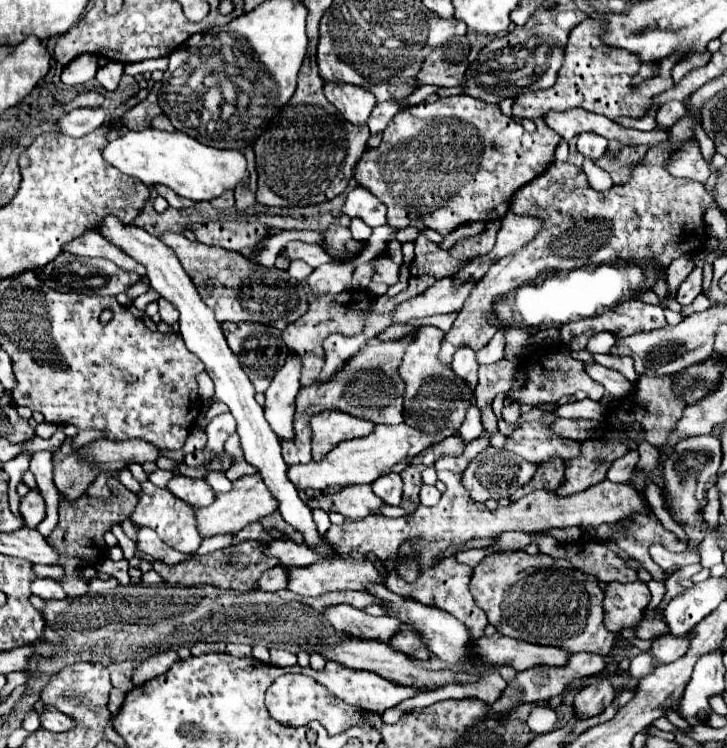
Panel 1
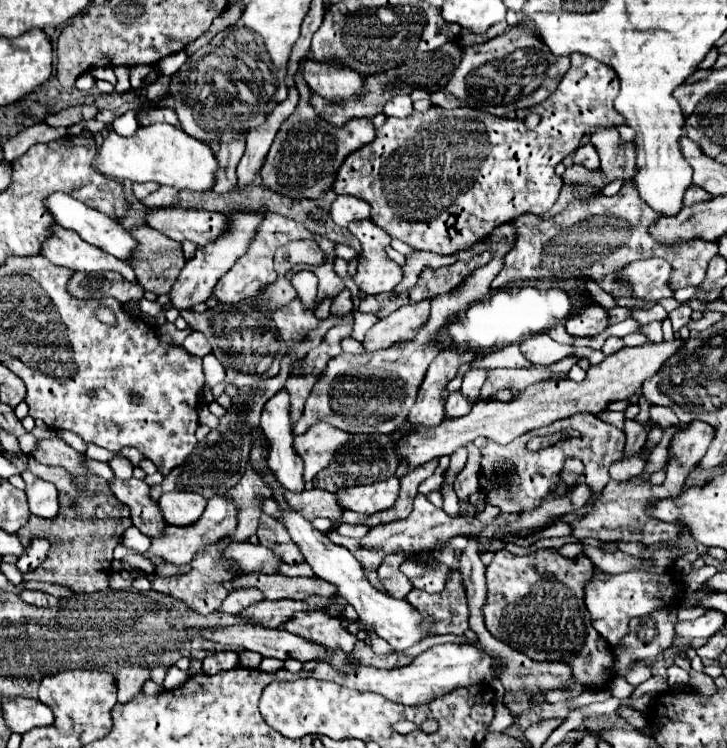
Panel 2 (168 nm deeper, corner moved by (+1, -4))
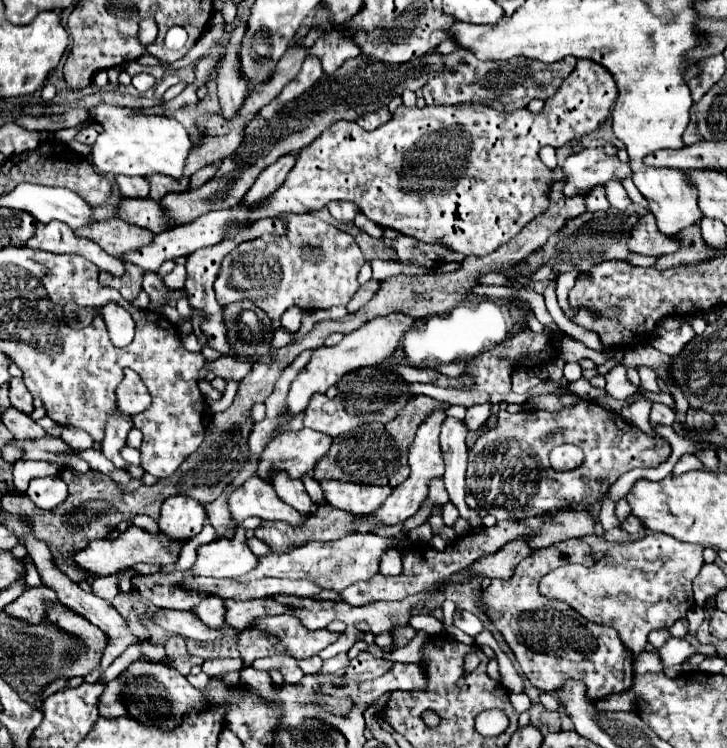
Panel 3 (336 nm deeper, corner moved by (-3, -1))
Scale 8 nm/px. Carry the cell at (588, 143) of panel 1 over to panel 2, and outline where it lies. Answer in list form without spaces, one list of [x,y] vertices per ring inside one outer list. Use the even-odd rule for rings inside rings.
[[[587,143],[587,145],[581,145],[573,153],[573,163],[583,165],[585,169],[599,169],[599,155],[597,155],[595,147],[591,143]]]

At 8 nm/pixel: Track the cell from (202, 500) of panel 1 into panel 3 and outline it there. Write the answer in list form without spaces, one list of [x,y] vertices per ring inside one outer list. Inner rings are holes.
[[[171,496],[161,506],[159,530],[169,538],[189,540],[203,528],[207,512],[203,504],[189,496]]]

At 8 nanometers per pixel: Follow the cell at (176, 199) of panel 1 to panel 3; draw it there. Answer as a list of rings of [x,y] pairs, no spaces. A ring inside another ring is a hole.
[[[117,176],[121,194],[125,198],[147,198],[149,196],[149,182],[147,178],[127,178],[127,176]]]

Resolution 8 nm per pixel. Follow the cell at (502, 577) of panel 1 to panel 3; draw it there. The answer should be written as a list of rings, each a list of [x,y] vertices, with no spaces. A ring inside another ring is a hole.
[[[563,540],[555,546],[535,550],[517,564],[509,580],[491,580],[487,594],[483,594],[487,598],[487,616],[511,646],[523,674],[543,692],[559,690],[567,680],[579,680],[587,686],[587,698],[599,700],[609,694],[627,692],[633,686],[635,656],[621,644],[619,636],[583,618],[567,602],[543,598],[539,592],[543,574],[565,564],[591,566],[593,562],[591,548],[583,540]]]

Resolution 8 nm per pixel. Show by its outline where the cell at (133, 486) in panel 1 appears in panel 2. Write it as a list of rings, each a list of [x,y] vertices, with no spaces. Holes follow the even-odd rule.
[[[87,457],[87,467],[91,469],[93,475],[99,475],[99,477],[103,477],[103,479],[107,479],[107,481],[111,481],[111,477],[115,477],[115,475],[111,473],[111,467],[109,467],[107,463],[95,461],[95,459],[91,459],[91,457]]]

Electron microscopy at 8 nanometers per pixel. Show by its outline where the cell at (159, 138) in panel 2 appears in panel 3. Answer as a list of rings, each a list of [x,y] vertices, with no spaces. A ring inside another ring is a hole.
[[[99,104],[89,108],[95,114],[95,122],[103,124],[103,134],[93,144],[93,164],[103,174],[125,174],[125,176],[151,176],[167,174],[171,178],[183,178],[185,160],[191,152],[191,134],[169,116],[145,116],[131,108],[119,108]]]

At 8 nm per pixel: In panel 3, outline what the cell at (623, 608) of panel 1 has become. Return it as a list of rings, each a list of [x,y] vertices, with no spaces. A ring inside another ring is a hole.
[[[649,532],[645,538],[637,542],[627,542],[627,544],[613,544],[605,556],[595,562],[591,568],[571,564],[571,566],[561,566],[545,574],[539,582],[541,594],[547,598],[559,598],[571,604],[573,610],[579,614],[585,614],[587,620],[597,622],[601,626],[617,630],[621,642],[633,652],[641,654],[643,652],[643,642],[647,640],[647,634],[657,628],[671,628],[677,618],[683,618],[687,610],[693,606],[691,602],[691,582],[699,574],[703,560],[703,546],[681,542],[669,534],[659,534],[659,532]]]

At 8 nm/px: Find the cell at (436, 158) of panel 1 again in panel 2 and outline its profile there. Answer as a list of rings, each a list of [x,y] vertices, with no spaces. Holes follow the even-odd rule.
[[[575,53],[571,55],[569,71],[561,79],[557,91],[551,95],[551,119],[543,117],[535,127],[535,145],[519,145],[525,141],[519,121],[495,117],[487,111],[471,107],[449,111],[433,105],[429,111],[413,111],[405,119],[389,117],[385,125],[377,129],[377,137],[371,143],[359,147],[355,153],[351,153],[351,157],[347,157],[347,161],[343,161],[331,189],[337,195],[349,193],[367,201],[371,205],[371,221],[409,247],[437,255],[453,255],[491,235],[495,227],[515,221],[515,217],[527,213],[543,215],[549,211],[559,197],[559,189],[563,187],[561,177],[555,173],[557,163],[575,153],[583,135],[587,135],[593,127],[623,125],[623,117],[613,109],[617,91],[619,79],[611,67],[601,65],[587,55]]]

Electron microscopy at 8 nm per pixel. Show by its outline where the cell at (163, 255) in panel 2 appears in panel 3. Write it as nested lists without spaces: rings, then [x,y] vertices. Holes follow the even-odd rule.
[[[111,218],[107,222],[93,222],[87,230],[75,230],[75,234],[97,242],[107,254],[115,258],[125,258],[131,250],[141,250],[153,242],[151,230],[129,224],[121,218]]]

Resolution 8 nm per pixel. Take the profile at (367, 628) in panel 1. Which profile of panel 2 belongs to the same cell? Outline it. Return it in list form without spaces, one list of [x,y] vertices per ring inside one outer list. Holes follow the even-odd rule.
[[[323,611],[295,613],[281,627],[307,641],[315,641],[317,645],[327,645],[327,649],[343,649],[345,653],[351,653],[357,643],[357,637],[345,631],[341,619],[329,617]]]

